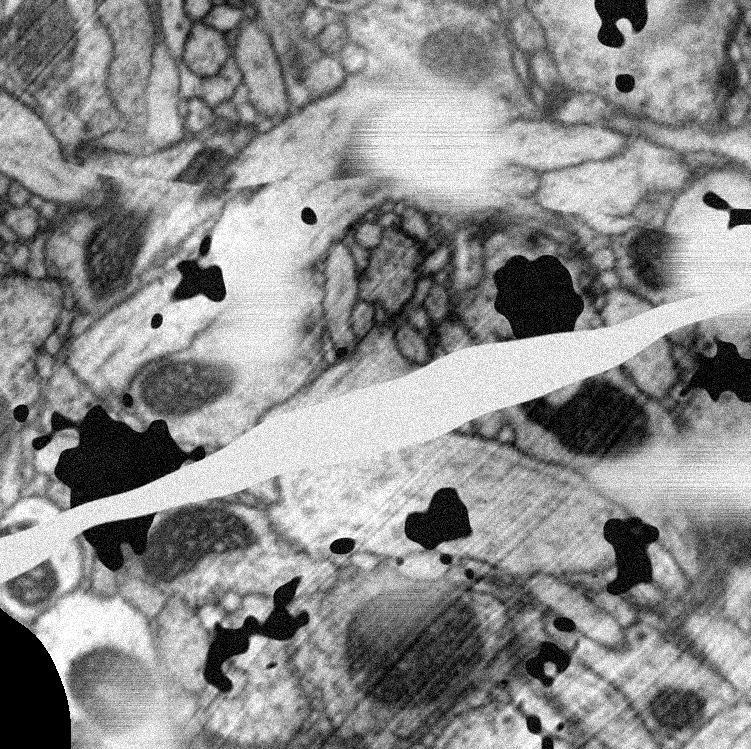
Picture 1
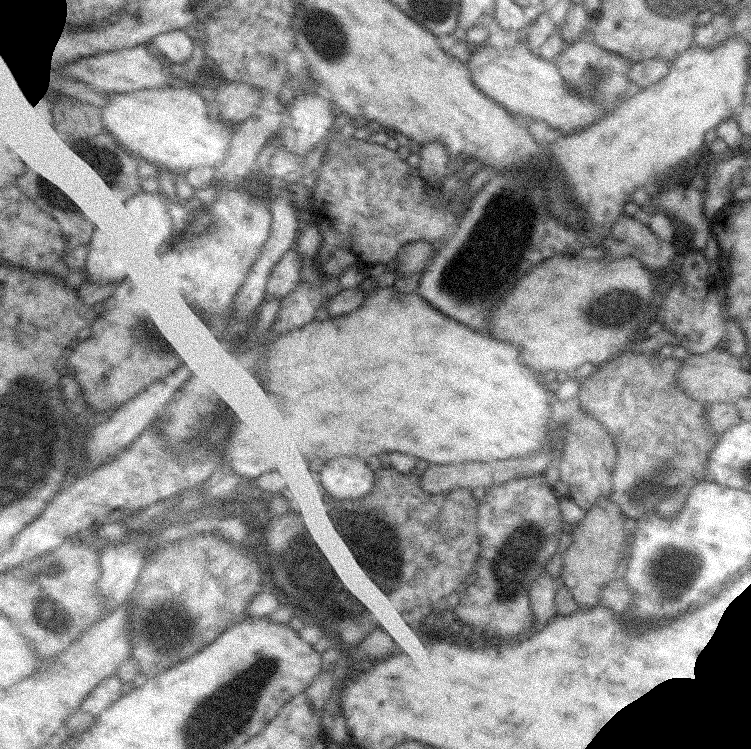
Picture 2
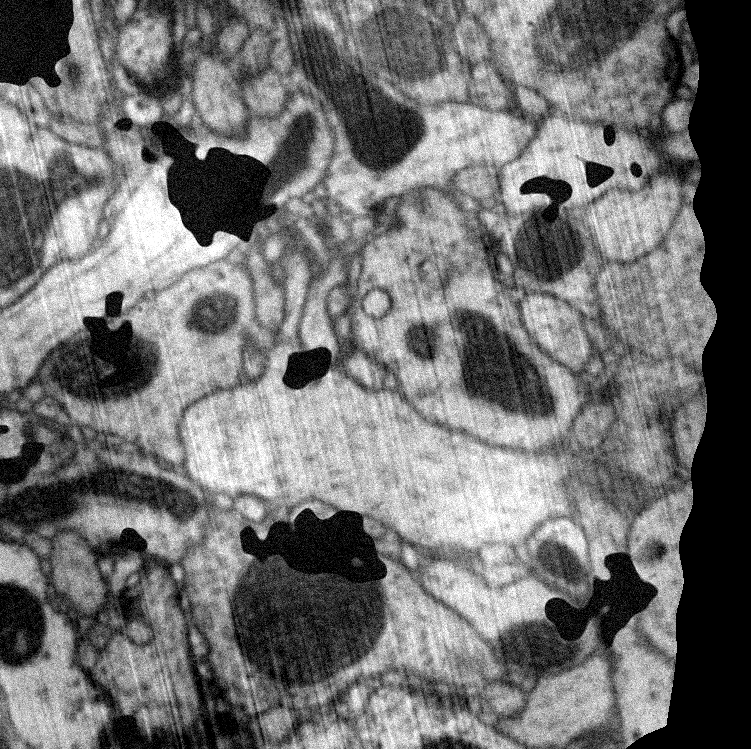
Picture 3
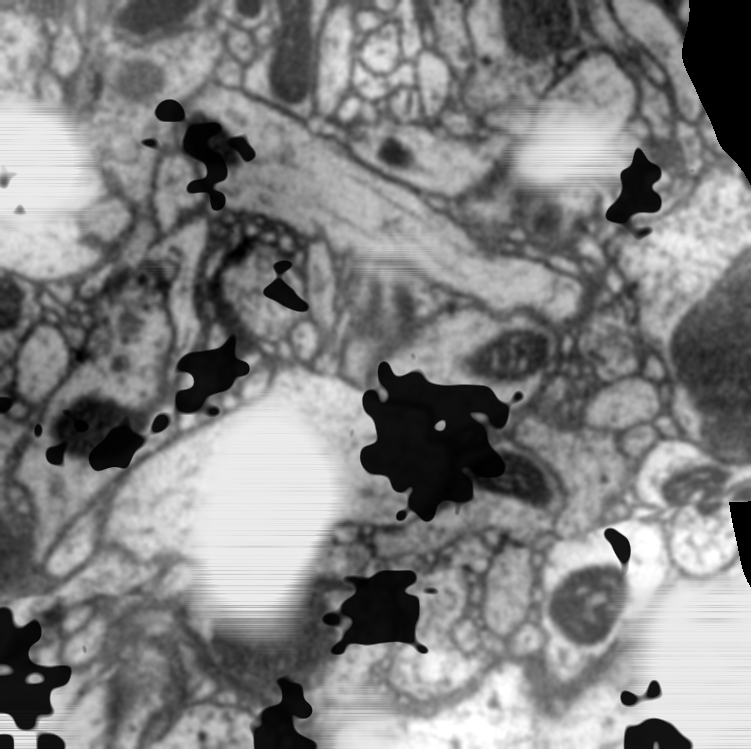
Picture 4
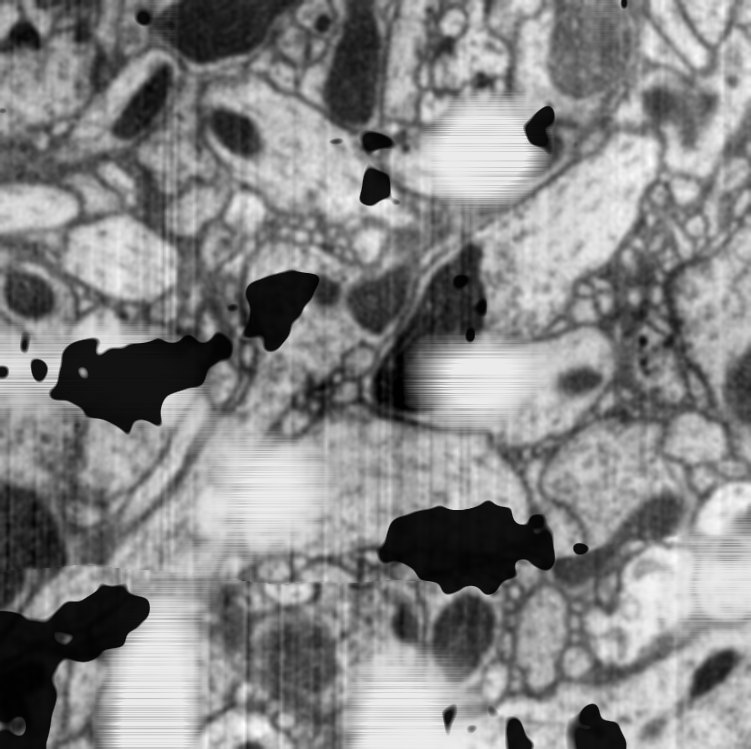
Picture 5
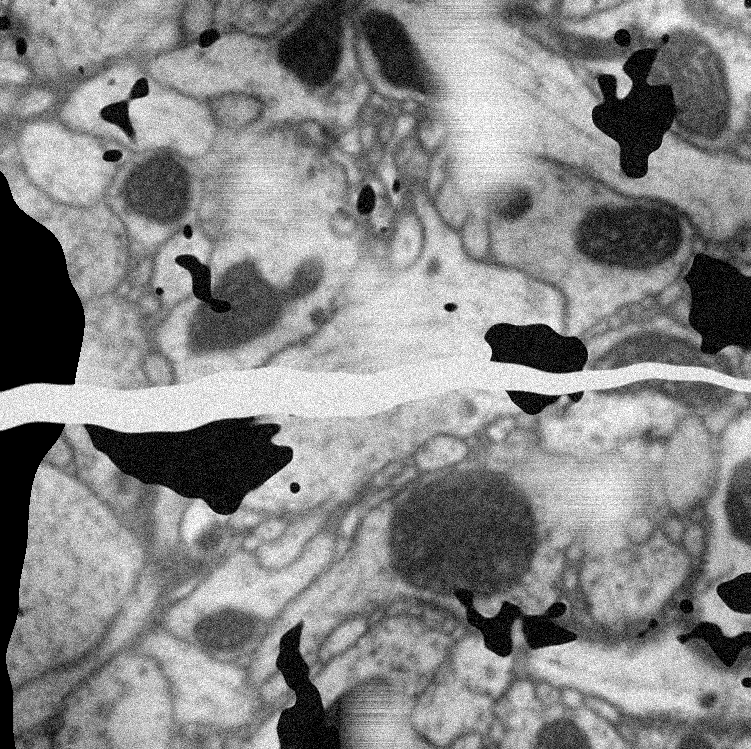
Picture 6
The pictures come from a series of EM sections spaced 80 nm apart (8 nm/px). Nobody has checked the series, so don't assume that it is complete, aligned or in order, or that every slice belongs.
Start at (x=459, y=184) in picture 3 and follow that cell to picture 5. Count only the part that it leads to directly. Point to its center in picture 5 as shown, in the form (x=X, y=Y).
(x=182, y=218)

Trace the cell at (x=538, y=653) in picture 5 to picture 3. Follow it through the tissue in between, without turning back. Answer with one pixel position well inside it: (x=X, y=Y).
(x=75, y=574)

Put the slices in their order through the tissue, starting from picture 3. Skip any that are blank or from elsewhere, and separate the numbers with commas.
3, 6, 1, 4, 2, 5

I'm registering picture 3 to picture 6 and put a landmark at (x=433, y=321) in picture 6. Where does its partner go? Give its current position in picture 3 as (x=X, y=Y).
(x=305, y=420)

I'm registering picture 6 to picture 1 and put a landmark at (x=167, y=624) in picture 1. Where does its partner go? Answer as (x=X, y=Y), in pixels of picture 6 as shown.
(x=704, y=448)

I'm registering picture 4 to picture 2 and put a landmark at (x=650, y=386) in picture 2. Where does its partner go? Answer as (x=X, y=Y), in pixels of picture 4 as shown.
(x=576, y=419)

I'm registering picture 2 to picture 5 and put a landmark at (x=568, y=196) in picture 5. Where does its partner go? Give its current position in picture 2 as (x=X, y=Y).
(x=635, y=117)

